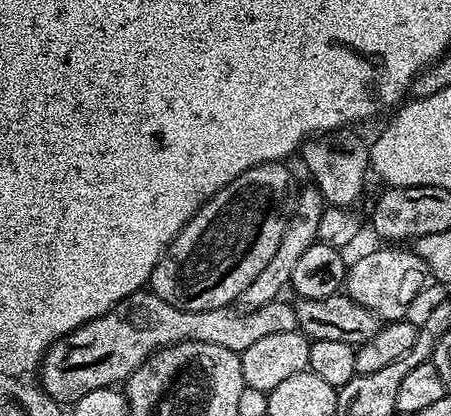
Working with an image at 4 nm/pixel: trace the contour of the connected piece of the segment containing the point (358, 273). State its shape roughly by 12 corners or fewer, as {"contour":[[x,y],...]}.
{"contour":[[379,246],[346,269],[346,295],[402,320],[429,281],[407,246]]}

